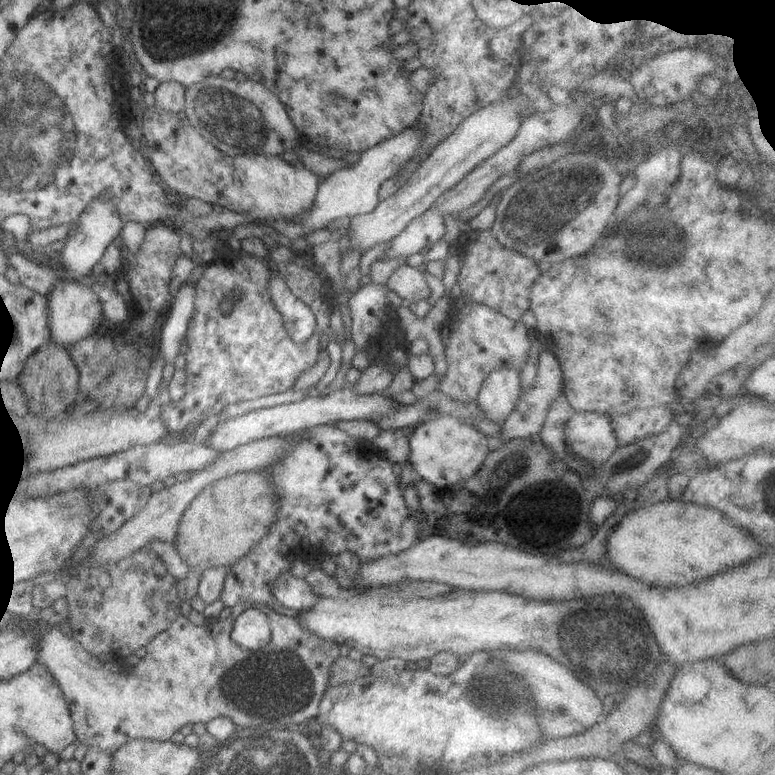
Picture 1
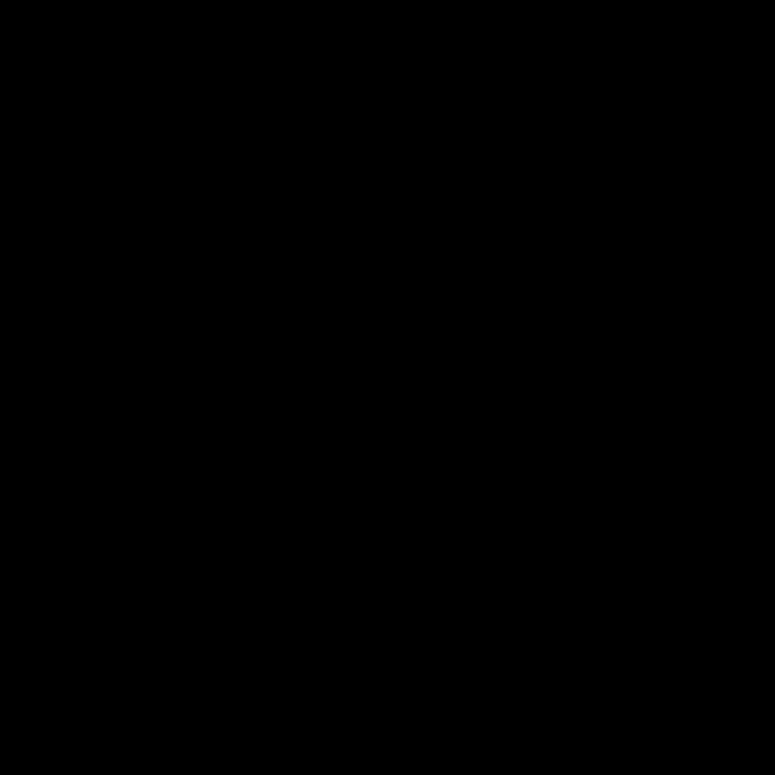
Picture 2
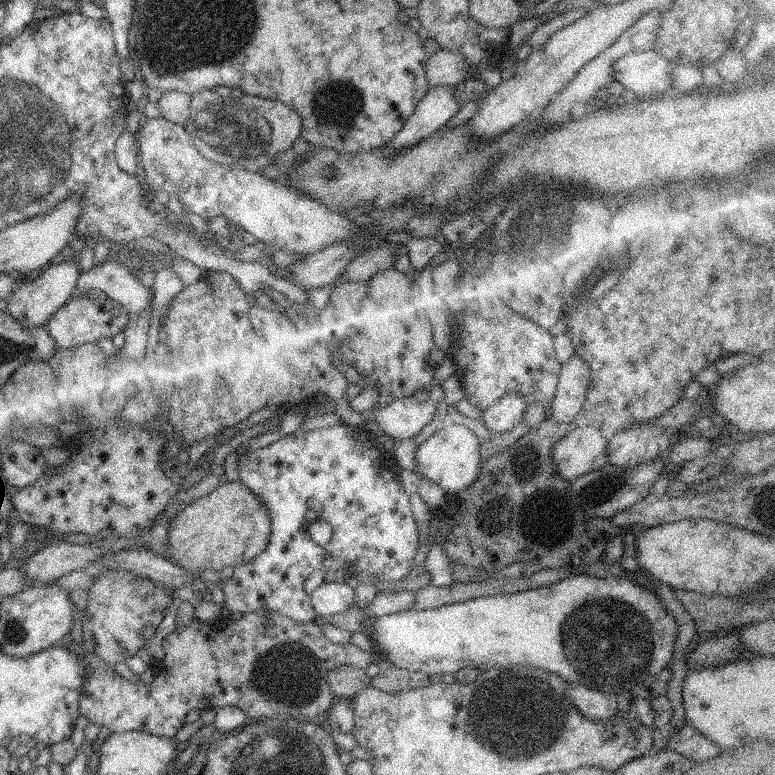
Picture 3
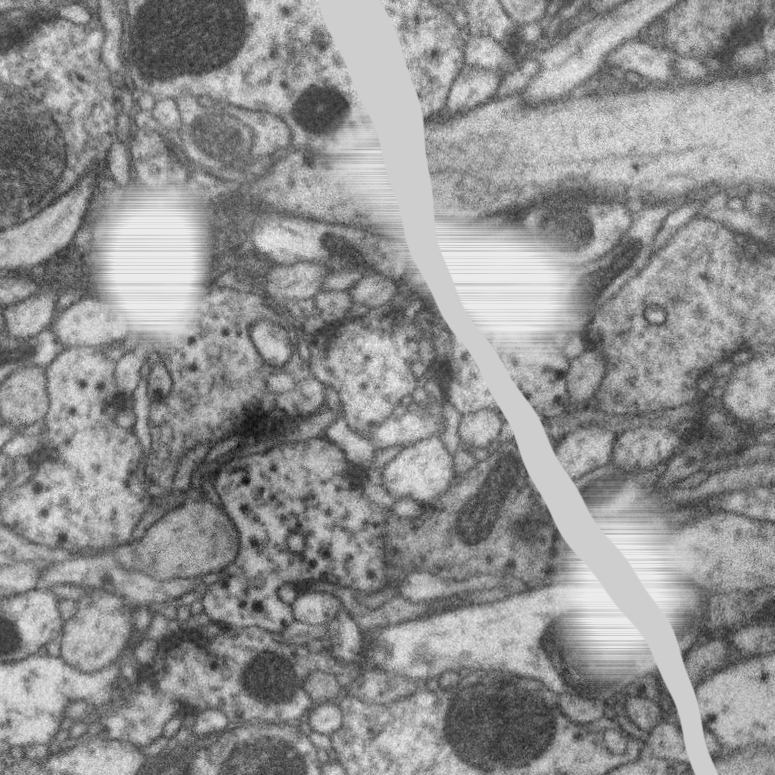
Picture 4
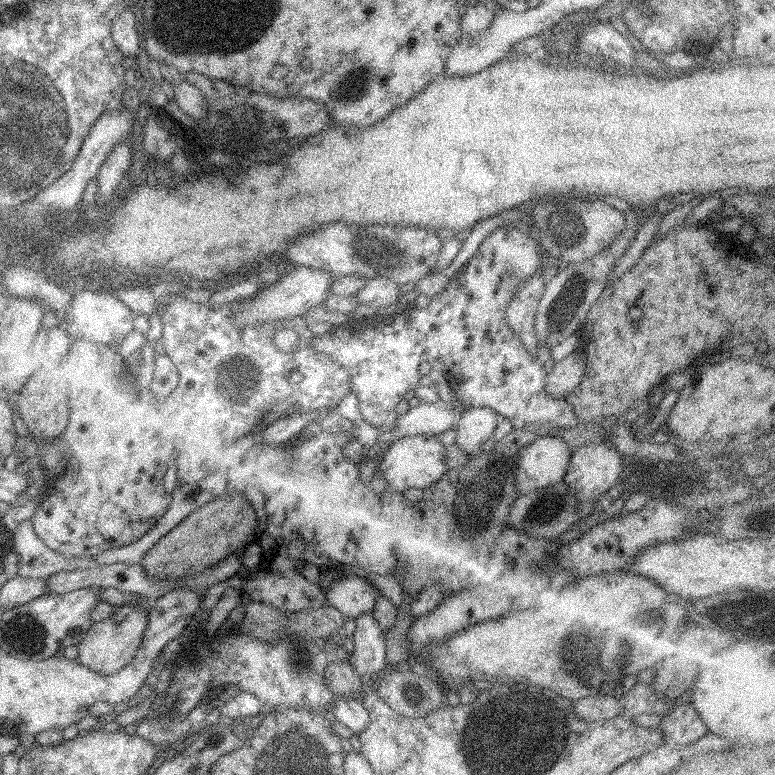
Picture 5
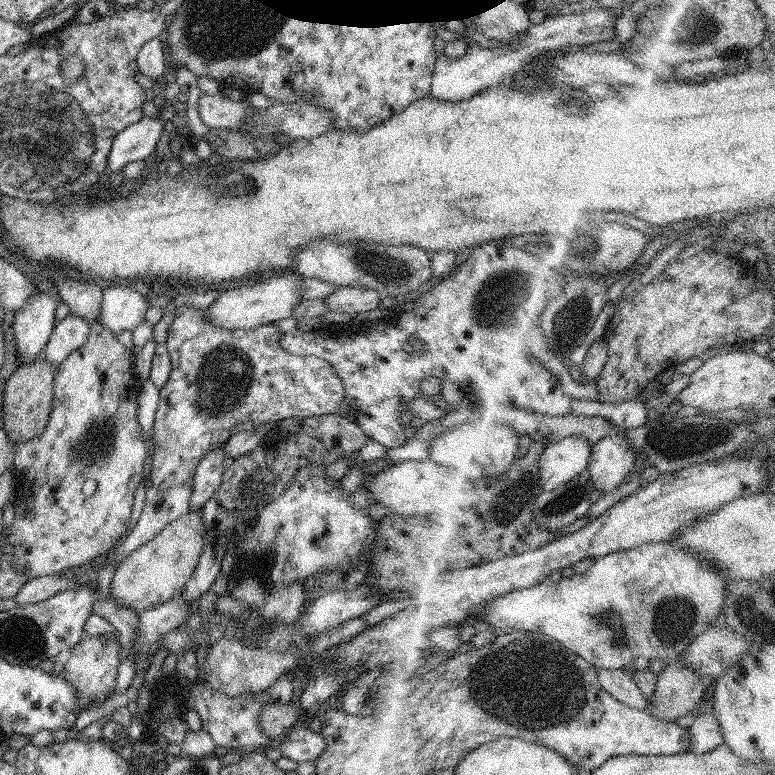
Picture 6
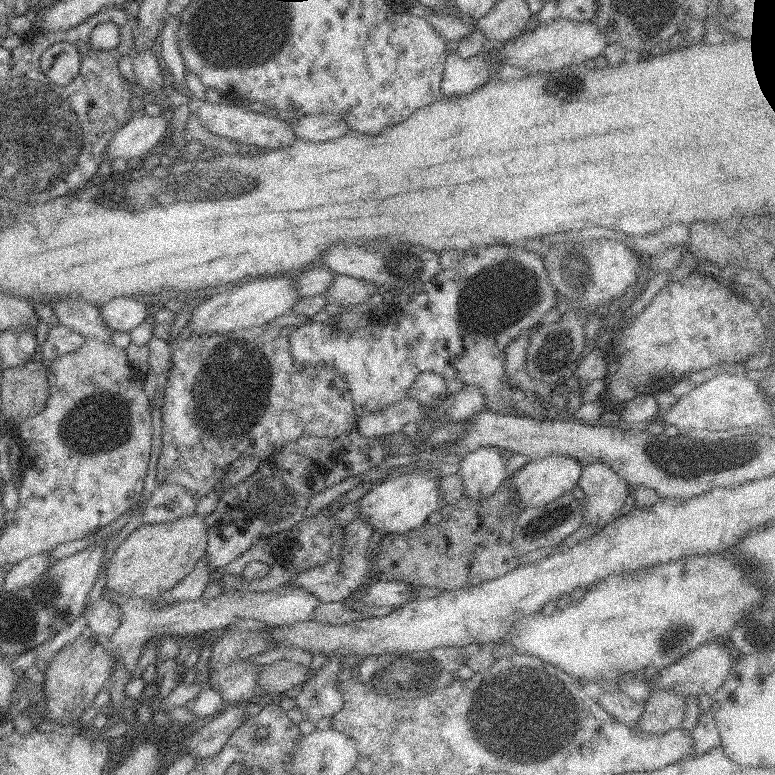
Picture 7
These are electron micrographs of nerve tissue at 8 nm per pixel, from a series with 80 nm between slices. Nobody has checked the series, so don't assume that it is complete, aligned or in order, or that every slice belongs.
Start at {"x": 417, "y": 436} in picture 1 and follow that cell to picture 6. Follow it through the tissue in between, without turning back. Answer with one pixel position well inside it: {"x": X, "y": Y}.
{"x": 423, "y": 487}

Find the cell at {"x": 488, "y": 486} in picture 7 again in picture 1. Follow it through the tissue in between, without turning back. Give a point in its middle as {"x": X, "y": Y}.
{"x": 498, "y": 397}

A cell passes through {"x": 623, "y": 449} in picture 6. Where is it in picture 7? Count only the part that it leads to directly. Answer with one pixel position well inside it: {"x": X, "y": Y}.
{"x": 604, "y": 494}

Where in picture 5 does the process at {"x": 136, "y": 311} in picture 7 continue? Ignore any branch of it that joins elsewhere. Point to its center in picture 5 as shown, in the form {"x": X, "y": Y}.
{"x": 102, "y": 318}

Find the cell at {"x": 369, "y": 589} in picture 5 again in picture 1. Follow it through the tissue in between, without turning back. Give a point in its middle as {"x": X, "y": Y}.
{"x": 294, "y": 593}

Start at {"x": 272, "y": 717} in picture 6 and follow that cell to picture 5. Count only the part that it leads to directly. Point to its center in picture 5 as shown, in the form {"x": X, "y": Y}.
{"x": 343, "y": 680}

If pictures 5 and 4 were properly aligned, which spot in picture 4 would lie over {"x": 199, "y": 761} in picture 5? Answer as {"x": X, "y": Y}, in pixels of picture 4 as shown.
{"x": 171, "y": 774}

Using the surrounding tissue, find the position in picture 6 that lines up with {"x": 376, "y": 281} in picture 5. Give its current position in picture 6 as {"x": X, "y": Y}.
{"x": 361, "y": 286}

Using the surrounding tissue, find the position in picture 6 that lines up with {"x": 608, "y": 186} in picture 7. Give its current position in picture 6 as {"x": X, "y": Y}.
{"x": 629, "y": 182}

